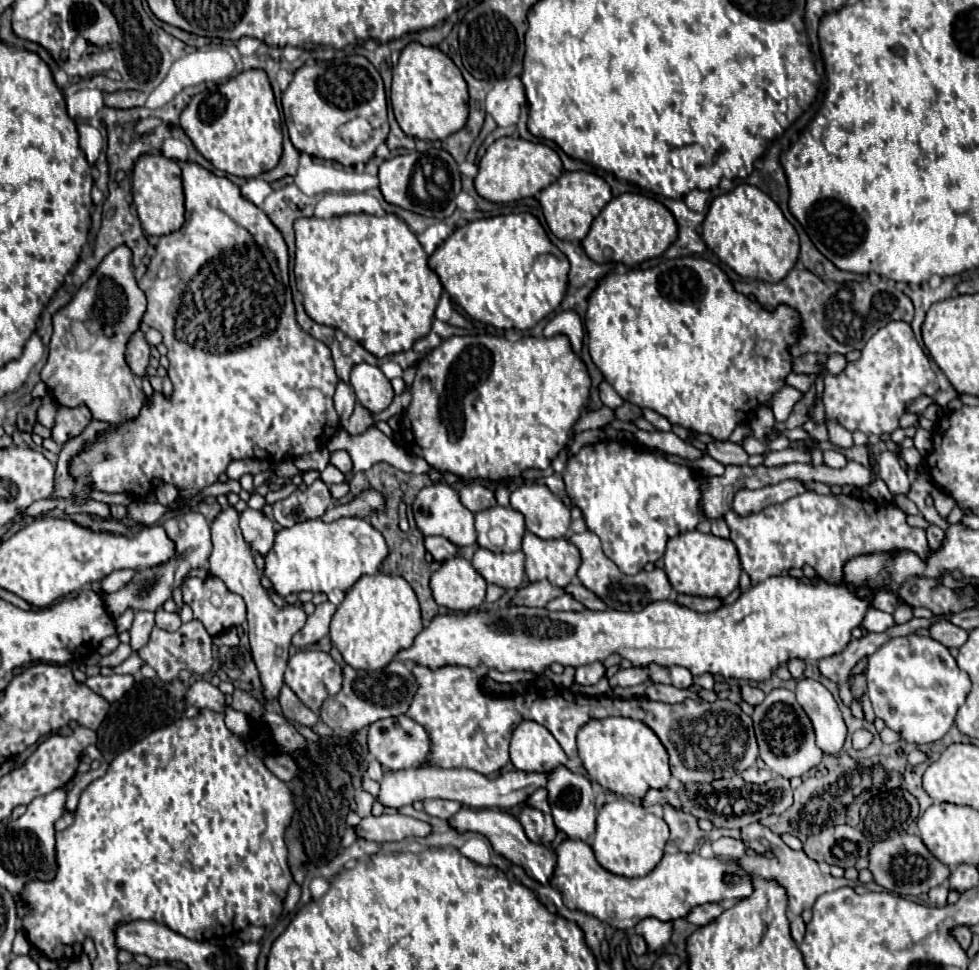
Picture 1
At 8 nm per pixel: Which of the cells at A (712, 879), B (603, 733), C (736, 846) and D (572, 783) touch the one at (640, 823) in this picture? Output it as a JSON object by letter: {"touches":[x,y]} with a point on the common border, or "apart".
{"A":{"touches":[618,874]},"B":{"touches":[628,799]},"C":"apart","D":{"touches":[595,826]}}

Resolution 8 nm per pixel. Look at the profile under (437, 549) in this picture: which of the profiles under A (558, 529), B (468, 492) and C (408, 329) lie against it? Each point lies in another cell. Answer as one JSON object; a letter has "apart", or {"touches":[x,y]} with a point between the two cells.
{"A":"apart","B":"apart","C":"apart"}

